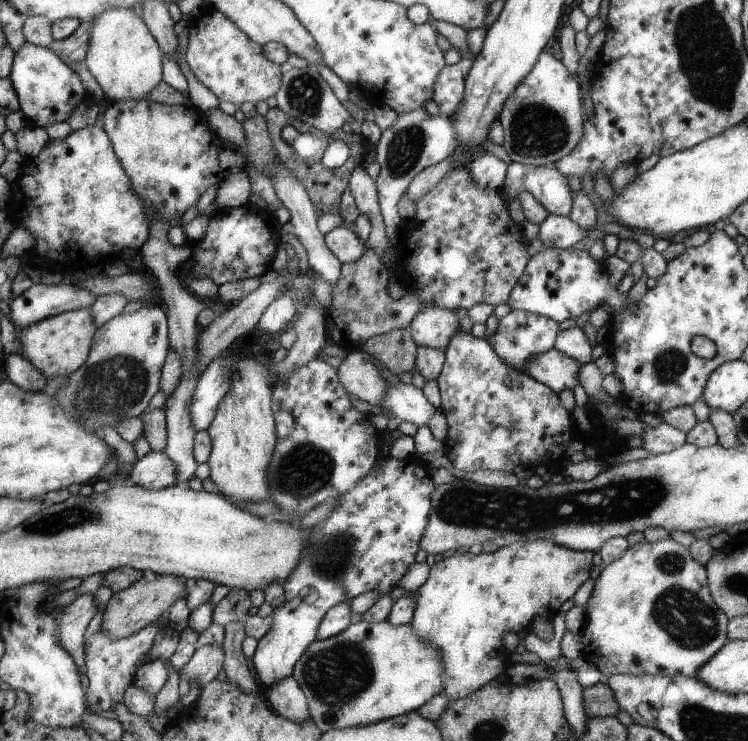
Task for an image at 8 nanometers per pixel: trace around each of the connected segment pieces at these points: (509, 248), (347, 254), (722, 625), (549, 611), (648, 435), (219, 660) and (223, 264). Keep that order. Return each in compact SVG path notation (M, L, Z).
M456 166L448 171L415 205L416 216L406 222L399 236L393 272L406 284L408 294L416 295L423 306L409 324L413 341L418 347L444 351L464 321L452 310L470 309L480 302L495 307L508 302L514 284L519 282L527 268L526 238L520 238L520 228L510 218L502 190L482 189L471 178L470 166Z
M340 224L324 235L326 246L330 252L344 263L354 263L360 259L367 249L366 242L363 241L351 227Z
M672 538L657 543L650 543L645 540L629 546L620 558L613 560L603 568L595 580L592 596L583 608L585 609L585 623L580 632L585 644L583 657L605 675L622 673L629 675L658 675L661 677L674 675L692 677L696 671L702 668L703 664L706 664L712 656L718 654L723 646L730 641L727 637L729 618L727 613L718 608L710 595L710 588L706 581L706 566L695 560L688 546L684 546Z
M536 539L533 541L517 540L500 547L491 554L480 553L471 556L468 551L454 552L443 560L435 562L429 570L429 579L415 591L417 605L410 626L420 640L436 645L441 652L443 664L443 688L440 694L454 699L464 698L478 691L486 682L494 681L504 670L504 662L494 658L505 658L508 653L502 645L502 636L514 632L517 628L530 629L534 616L553 618L560 606L590 578L593 552L575 551L552 544L552 541Z
M666 423L657 427L647 427L642 447L652 455L669 453L671 450L686 443L687 434Z
M204 645L196 648L191 660L186 664L182 677L198 680L202 687L214 680L223 670L224 651L220 645Z
M246 202L242 206L218 209L209 217L206 234L192 244L193 255L187 267L192 274L212 279L221 284L262 276L278 250L280 240L280 222L270 214L267 208Z

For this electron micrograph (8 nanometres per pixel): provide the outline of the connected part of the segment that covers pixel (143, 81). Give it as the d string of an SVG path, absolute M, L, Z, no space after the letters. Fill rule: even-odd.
M109 8L94 17L86 66L111 102L144 99L162 83L162 52L155 35L134 10Z

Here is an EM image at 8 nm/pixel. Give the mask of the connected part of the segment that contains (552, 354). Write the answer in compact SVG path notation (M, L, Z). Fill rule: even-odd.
M551 348L547 353L531 357L519 365L518 369L534 380L548 385L554 392L562 392L566 388L572 390L579 383L578 371L581 366L568 353Z

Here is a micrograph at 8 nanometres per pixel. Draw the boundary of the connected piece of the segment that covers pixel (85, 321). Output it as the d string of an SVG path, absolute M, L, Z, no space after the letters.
M84 306L81 309L52 315L28 328L15 328L16 337L22 344L21 349L16 353L31 360L48 379L66 378L87 362L96 329L91 318L91 307Z

